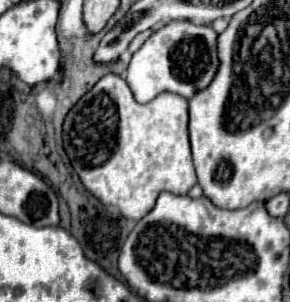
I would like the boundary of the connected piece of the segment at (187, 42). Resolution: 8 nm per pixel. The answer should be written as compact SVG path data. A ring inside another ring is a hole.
M171 21L155 29L155 33L131 57L127 67L127 83L135 99L139 103L147 103L163 91L171 91L185 99L191 99L197 91L205 89L219 65L215 39L217 33L209 25L195 25L191 21Z

